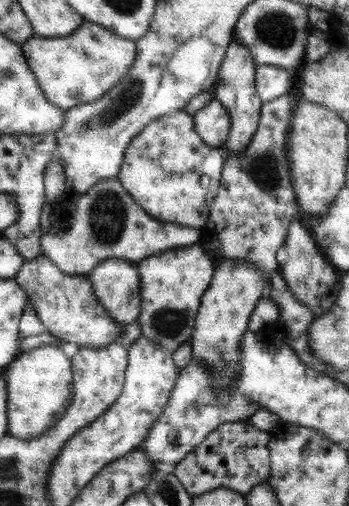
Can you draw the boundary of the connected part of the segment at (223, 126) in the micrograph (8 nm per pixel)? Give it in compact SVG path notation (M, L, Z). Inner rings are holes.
M216 99L193 115L196 132L211 148L223 147L230 134L230 116L227 109Z

